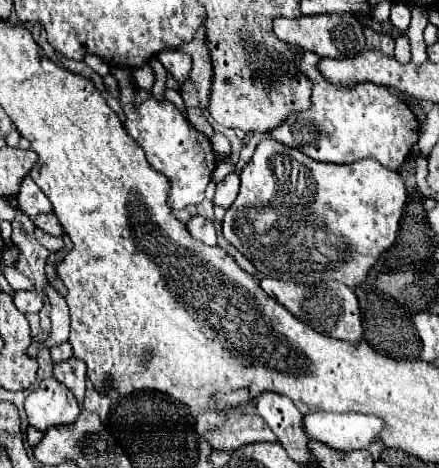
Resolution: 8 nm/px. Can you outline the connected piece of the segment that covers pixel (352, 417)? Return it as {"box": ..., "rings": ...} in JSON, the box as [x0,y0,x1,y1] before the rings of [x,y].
{"box":[302,412,386,450],"rings":[[[312,412],[302,418],[302,428],[312,440],[320,440],[336,450],[368,450],[378,442],[380,432],[386,428],[382,420],[366,414],[330,414]]]}

